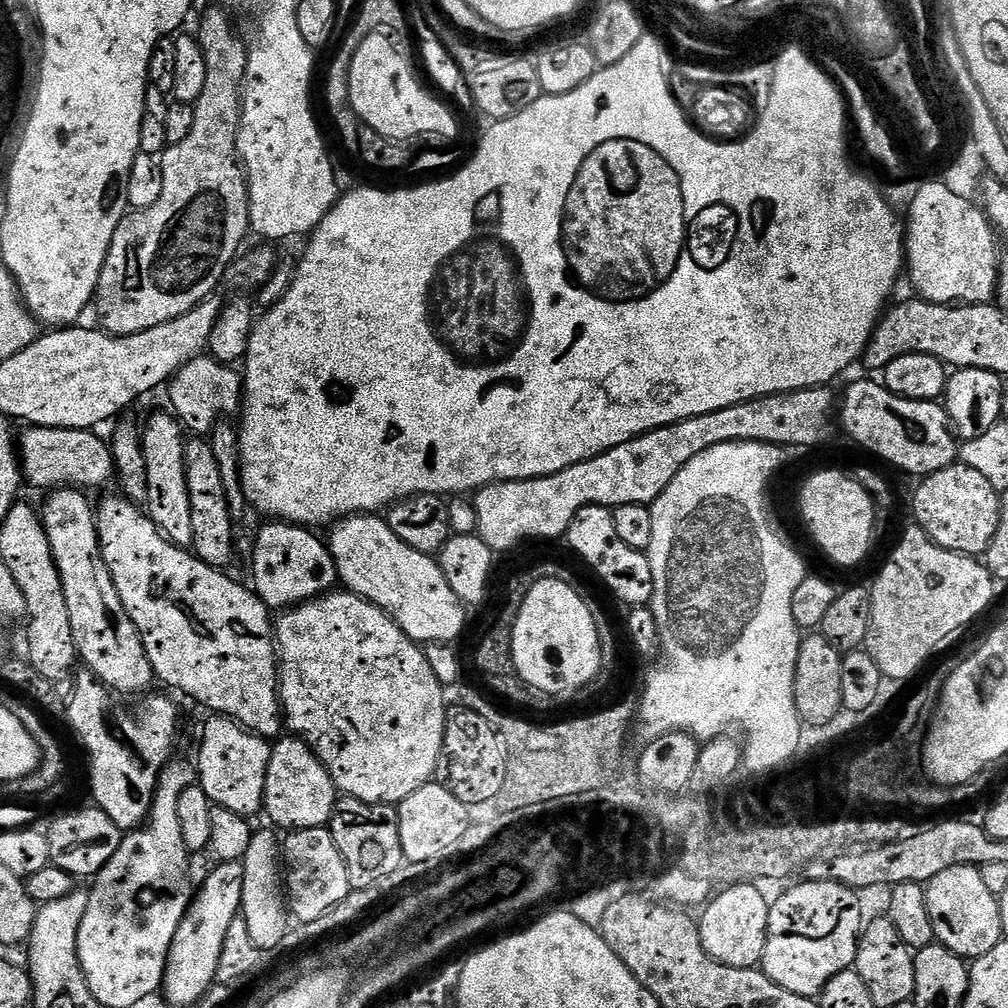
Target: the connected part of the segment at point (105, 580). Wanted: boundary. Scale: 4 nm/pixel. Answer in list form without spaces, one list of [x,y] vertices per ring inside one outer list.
[[[56,490],[51,493],[48,505],[42,508],[44,530],[49,538],[53,558],[57,570],[60,571],[62,586],[65,588],[67,609],[70,612],[70,627],[73,631],[73,642],[79,652],[83,667],[91,672],[100,683],[105,684],[113,693],[124,696],[136,696],[147,693],[154,684],[154,673],[150,666],[150,658],[146,658],[146,650],[126,606],[122,606],[122,598],[118,598],[118,590],[114,586],[114,578],[100,556],[100,536],[96,532],[96,512],[88,505],[88,500],[80,490]]]

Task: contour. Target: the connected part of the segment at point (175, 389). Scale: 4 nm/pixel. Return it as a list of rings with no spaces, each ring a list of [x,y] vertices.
[[[210,354],[195,356],[182,365],[170,381],[171,388],[171,411],[189,433],[200,438],[207,437],[207,432],[223,416],[235,417],[242,408],[244,382],[241,373],[235,367],[219,364]]]

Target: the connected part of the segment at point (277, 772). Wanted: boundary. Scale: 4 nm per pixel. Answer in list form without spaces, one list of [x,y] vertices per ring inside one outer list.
[[[284,734],[271,745],[262,812],[277,824],[277,829],[306,830],[331,825],[337,799],[335,782],[307,742],[295,734]]]

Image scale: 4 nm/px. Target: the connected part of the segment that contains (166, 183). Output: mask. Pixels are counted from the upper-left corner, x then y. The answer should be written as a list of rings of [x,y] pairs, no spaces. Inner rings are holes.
[[[212,8],[200,20],[200,32],[198,39],[202,46],[202,58],[206,58],[206,83],[202,86],[202,94],[198,94],[194,105],[194,124],[190,129],[190,134],[182,142],[169,144],[160,156],[162,166],[162,195],[154,206],[149,208],[137,208],[129,211],[128,215],[122,218],[118,230],[114,230],[114,242],[110,242],[110,250],[106,254],[106,262],[102,266],[102,274],[98,278],[96,287],[96,298],[94,301],[94,312],[100,319],[99,327],[110,336],[133,336],[142,330],[150,330],[154,326],[162,326],[162,322],[177,320],[182,314],[186,314],[194,306],[198,306],[203,300],[209,299],[212,292],[227,277],[228,268],[232,261],[236,259],[241,251],[240,243],[244,240],[244,235],[249,235],[250,225],[248,223],[248,181],[246,173],[242,167],[240,153],[236,151],[238,134],[240,133],[240,109],[242,107],[242,93],[244,91],[244,75],[248,65],[249,45],[240,41],[238,33],[232,29],[232,20],[220,8]]]

